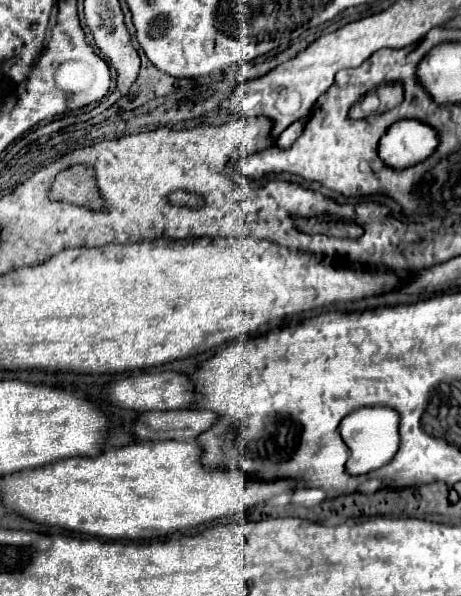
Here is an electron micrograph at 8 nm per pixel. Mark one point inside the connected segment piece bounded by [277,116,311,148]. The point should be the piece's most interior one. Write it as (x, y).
(287, 138)

